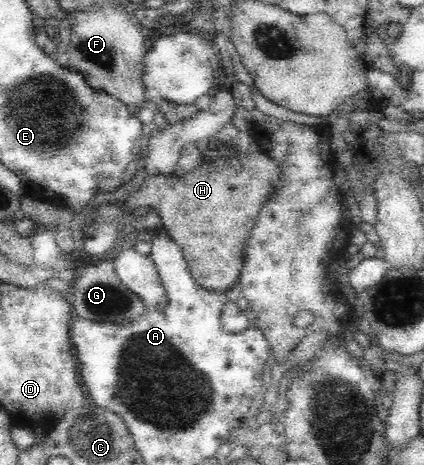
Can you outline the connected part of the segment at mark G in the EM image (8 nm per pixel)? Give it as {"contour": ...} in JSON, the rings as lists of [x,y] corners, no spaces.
{"contour":[[[111,256],[103,257],[103,261],[96,265],[86,265],[77,269],[76,282],[71,283],[72,315],[75,319],[89,319],[92,321],[109,321],[125,324],[144,315],[146,306],[144,301],[130,291],[118,278]]]}

